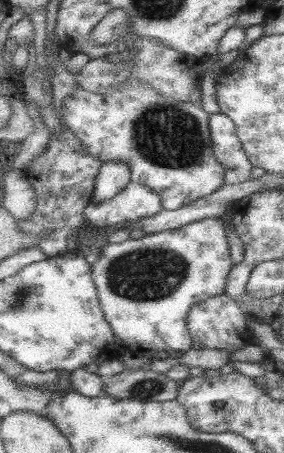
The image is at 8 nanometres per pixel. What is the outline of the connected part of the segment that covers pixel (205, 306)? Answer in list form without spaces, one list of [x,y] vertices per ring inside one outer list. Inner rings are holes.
[[[224,293],[215,297],[207,297],[187,311],[186,326],[191,336],[193,349],[218,349],[225,350],[229,347],[241,347],[250,342],[250,335],[244,323],[244,313],[239,308],[237,301],[227,297]]]

